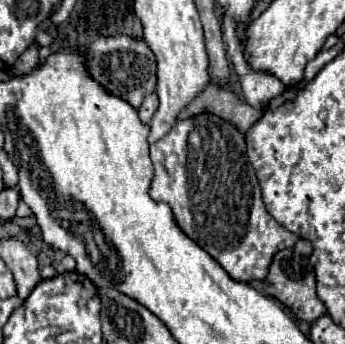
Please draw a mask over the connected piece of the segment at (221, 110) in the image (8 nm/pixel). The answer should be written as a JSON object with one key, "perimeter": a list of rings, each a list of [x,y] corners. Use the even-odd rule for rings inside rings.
{"perimeter":[[[212,82],[206,86],[206,90],[196,100],[192,100],[180,112],[180,120],[192,118],[192,116],[204,114],[204,112],[216,114],[218,118],[232,122],[242,134],[246,134],[246,130],[252,128],[260,120],[260,114],[262,114],[262,110],[256,110],[256,108],[240,102],[234,92],[228,92]]]}

